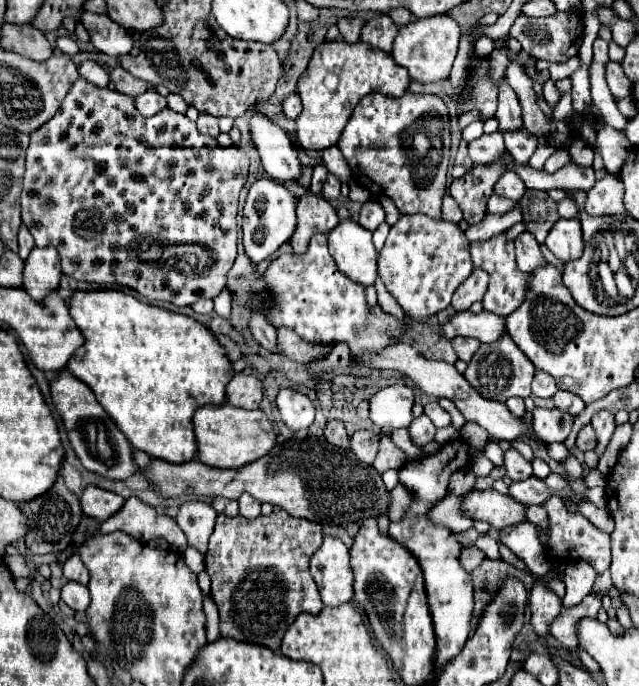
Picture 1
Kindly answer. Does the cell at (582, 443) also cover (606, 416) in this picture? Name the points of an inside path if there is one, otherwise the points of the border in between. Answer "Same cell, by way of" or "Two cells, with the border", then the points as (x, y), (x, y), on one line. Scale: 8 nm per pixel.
Two cells, with the border (590, 424), (592, 425), (592, 428), (595, 430), (596, 440), (598, 440), (598, 445), (596, 446), (595, 450)

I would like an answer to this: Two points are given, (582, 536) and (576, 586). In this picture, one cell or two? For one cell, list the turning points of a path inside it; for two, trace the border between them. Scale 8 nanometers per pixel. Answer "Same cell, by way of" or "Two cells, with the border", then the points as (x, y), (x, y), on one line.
Two cells, with the border (567, 564), (569, 563), (569, 561), (574, 560), (586, 561), (598, 573)

